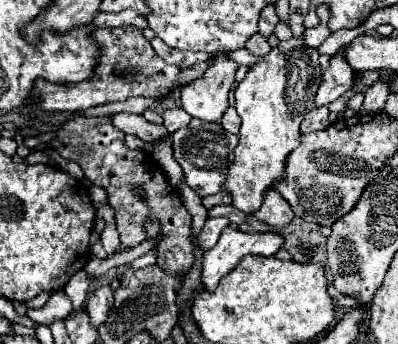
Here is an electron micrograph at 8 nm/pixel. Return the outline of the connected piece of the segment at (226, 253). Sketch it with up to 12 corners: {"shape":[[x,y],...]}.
{"shape":[[227,226],[203,254],[201,282],[213,292],[247,256],[273,256],[283,246],[275,232],[247,234]]}

